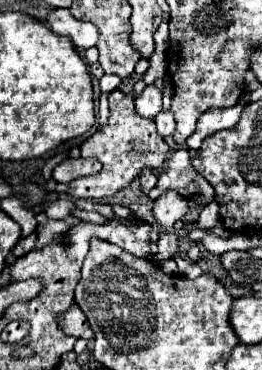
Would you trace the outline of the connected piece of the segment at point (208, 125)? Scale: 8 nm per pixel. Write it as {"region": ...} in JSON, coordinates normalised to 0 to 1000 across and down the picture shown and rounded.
{"region":[[[893,284],[893,289],[870,289],[870,295],[802,295],[779,311],[763,311],[748,354],[710,381],[718,403],[763,403],[771,381],[794,365],[847,354],[847,349],[885,349],[908,332],[916,305],[924,305],[924,284]]]}

